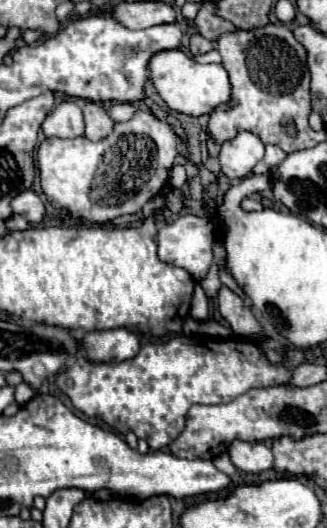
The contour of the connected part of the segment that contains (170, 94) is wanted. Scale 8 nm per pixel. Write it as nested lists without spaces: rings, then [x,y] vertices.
[[[165,49],[155,53],[149,59],[147,69],[149,69],[149,79],[153,81],[157,93],[161,95],[161,99],[167,103],[171,111],[193,115],[193,117],[209,115],[213,107],[227,103],[227,99],[231,97],[229,75],[221,65],[197,63],[181,49]]]

